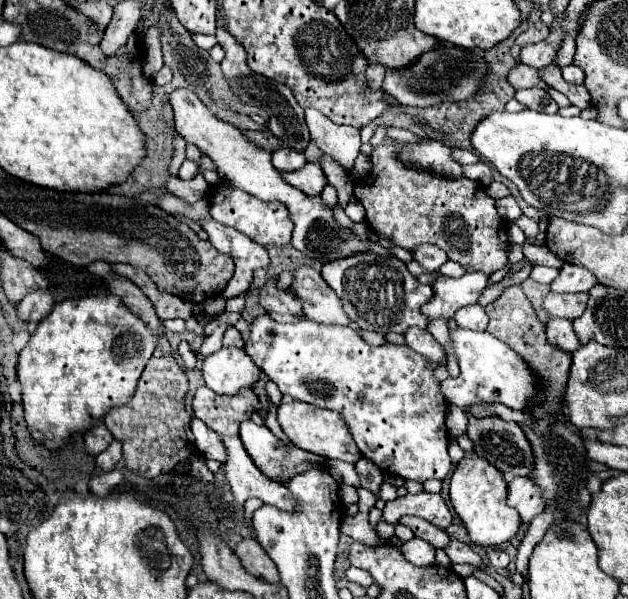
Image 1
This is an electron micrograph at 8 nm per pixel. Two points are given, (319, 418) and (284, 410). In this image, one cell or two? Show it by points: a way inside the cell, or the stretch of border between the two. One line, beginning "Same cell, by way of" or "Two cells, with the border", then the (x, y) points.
Same cell, by way of (317, 422)

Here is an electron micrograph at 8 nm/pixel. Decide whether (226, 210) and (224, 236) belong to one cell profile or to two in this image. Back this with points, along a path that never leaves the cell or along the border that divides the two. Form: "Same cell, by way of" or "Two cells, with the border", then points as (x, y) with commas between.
Two cells, with the border (207, 198), (211, 217), (215, 221), (227, 227), (237, 229), (237, 231), (241, 231), (242, 234), (247, 235), (255, 243), (266, 246)

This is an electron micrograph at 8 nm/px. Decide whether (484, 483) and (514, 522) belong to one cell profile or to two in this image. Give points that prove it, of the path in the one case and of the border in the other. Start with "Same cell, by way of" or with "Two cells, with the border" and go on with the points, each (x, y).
Same cell, by way of (476, 505), (509, 526)

